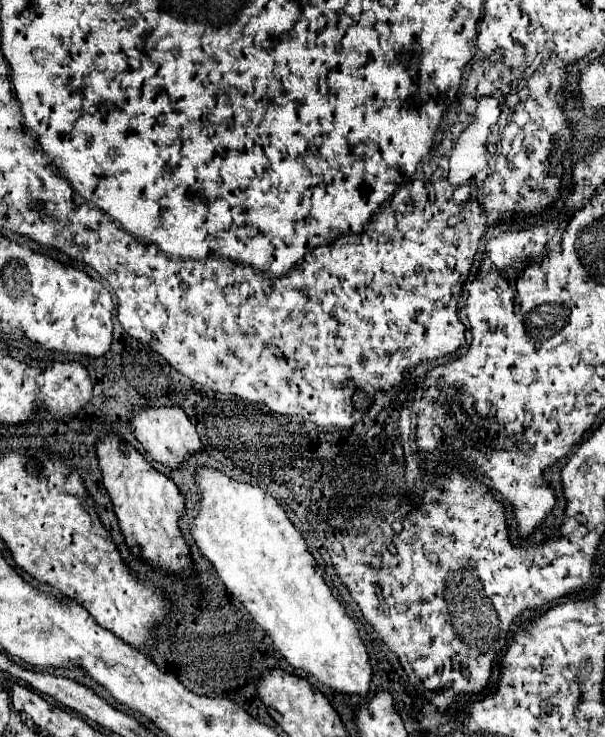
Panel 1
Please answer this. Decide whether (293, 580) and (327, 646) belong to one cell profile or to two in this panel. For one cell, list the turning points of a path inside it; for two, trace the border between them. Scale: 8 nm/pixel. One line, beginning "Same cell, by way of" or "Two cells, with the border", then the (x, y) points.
Same cell, by way of (310, 612)

